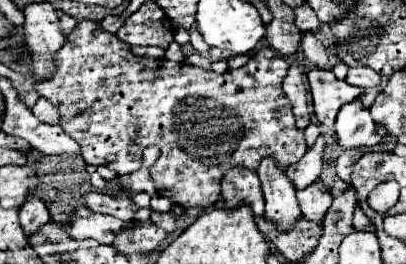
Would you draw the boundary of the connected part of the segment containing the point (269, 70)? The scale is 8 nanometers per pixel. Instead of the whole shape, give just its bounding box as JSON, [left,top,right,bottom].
[35,20,307,208]

